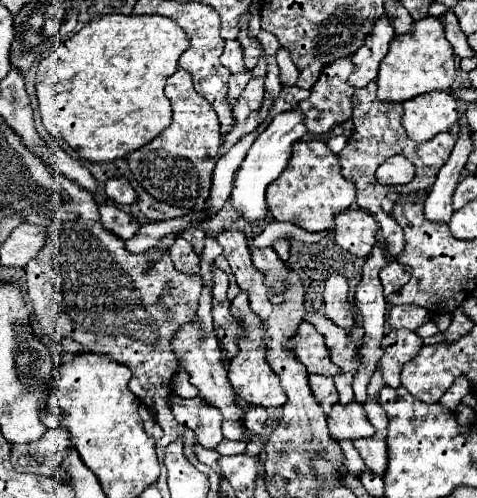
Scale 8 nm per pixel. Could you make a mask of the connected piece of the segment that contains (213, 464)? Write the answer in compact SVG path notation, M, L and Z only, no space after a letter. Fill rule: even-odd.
M195 445L195 453L197 453L197 459L199 459L201 463L209 465L215 473L219 473L221 479L225 479L225 477L223 477L223 471L221 471L221 467L219 467L219 457L221 457L221 455L219 455L215 449L203 449L201 445Z

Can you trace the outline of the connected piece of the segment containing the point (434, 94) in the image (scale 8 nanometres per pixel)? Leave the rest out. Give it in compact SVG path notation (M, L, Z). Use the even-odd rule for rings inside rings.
M431 91L403 103L403 127L415 143L425 143L433 135L451 131L457 123L457 101L449 91Z

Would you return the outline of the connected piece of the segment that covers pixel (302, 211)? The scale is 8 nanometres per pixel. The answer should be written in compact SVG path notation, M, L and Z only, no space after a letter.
M297 141L285 171L267 187L267 207L277 221L289 221L305 231L317 233L335 227L335 215L355 201L355 187L341 175L335 153L323 141Z

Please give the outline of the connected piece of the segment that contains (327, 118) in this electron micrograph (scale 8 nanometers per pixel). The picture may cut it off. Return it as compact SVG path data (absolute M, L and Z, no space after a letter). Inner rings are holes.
M351 55L345 59L335 59L333 63L325 65L325 71L321 71L317 83L311 89L311 97L297 105L297 111L303 115L303 123L307 127L307 133L311 133L311 135L329 133L335 125L343 125L351 117L353 93L355 93L355 89L349 87L351 73L353 73Z

